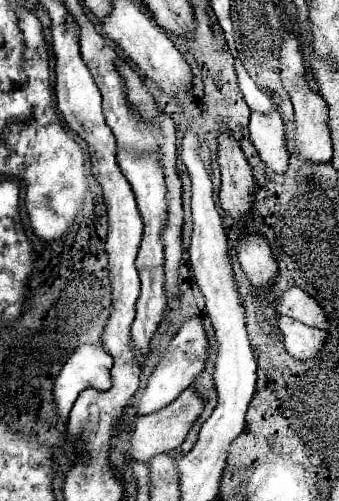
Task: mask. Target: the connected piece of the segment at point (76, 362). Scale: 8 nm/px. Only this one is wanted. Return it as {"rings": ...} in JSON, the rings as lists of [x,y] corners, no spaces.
{"rings":[[[100,343],[80,345],[72,357],[64,363],[54,385],[54,401],[58,405],[58,415],[68,419],[68,413],[86,387],[98,391],[110,389],[110,371],[112,357],[104,353]]]}

